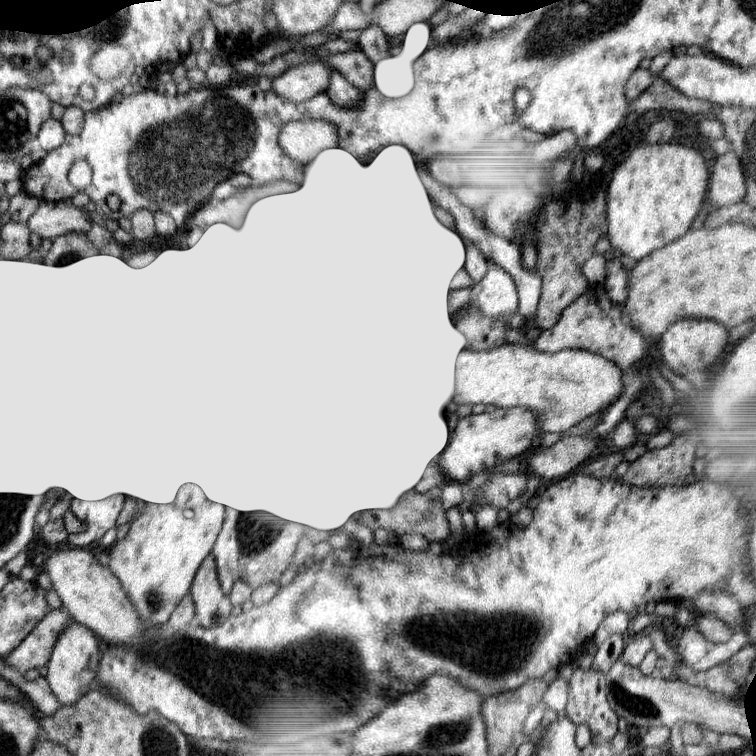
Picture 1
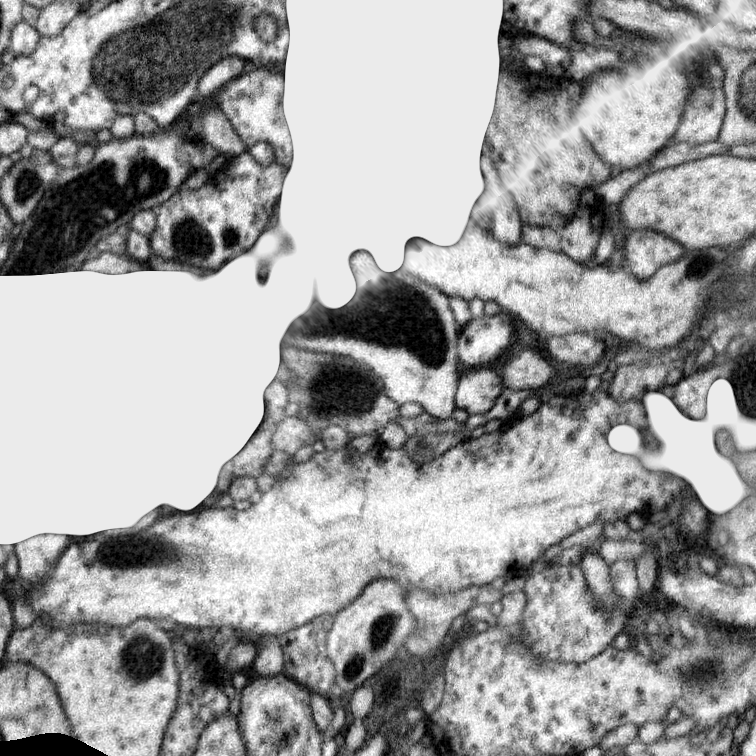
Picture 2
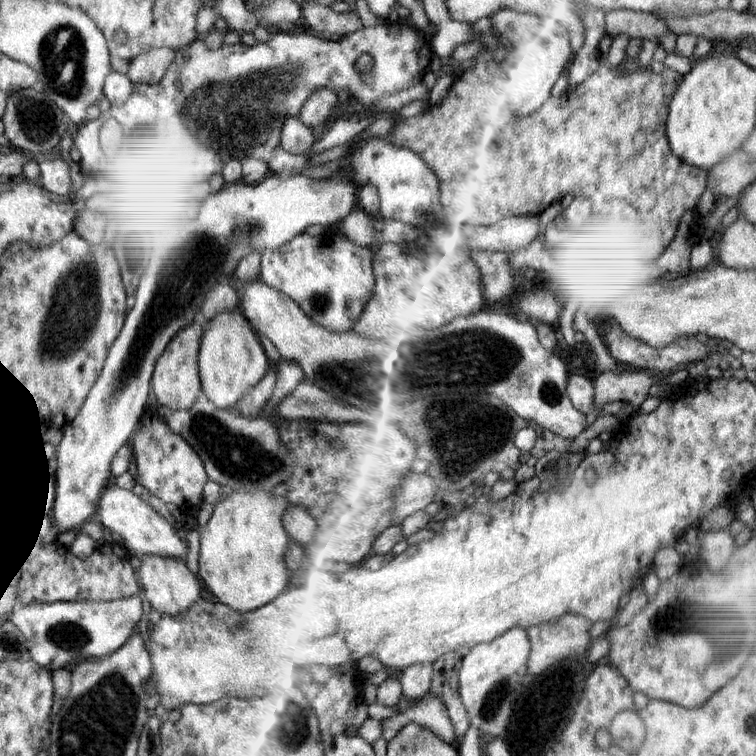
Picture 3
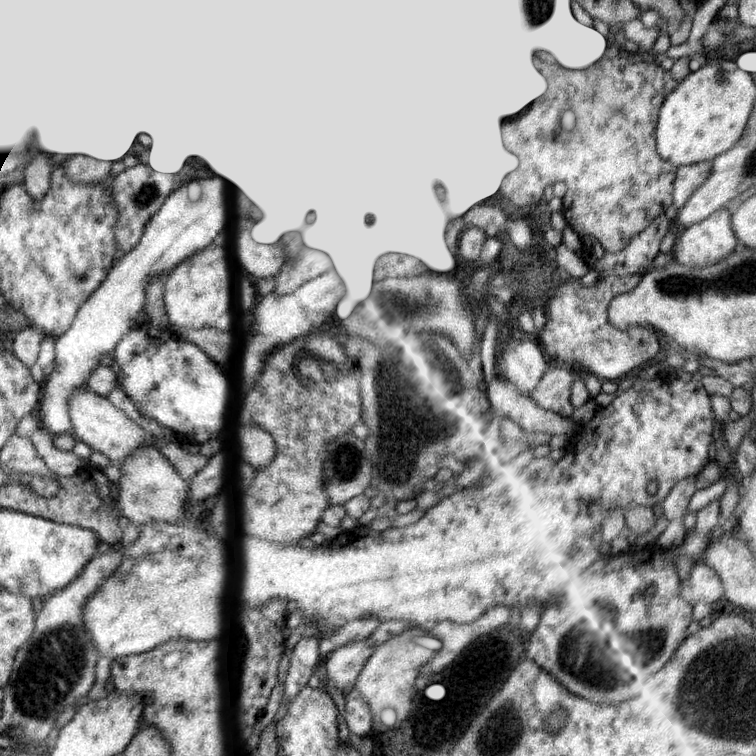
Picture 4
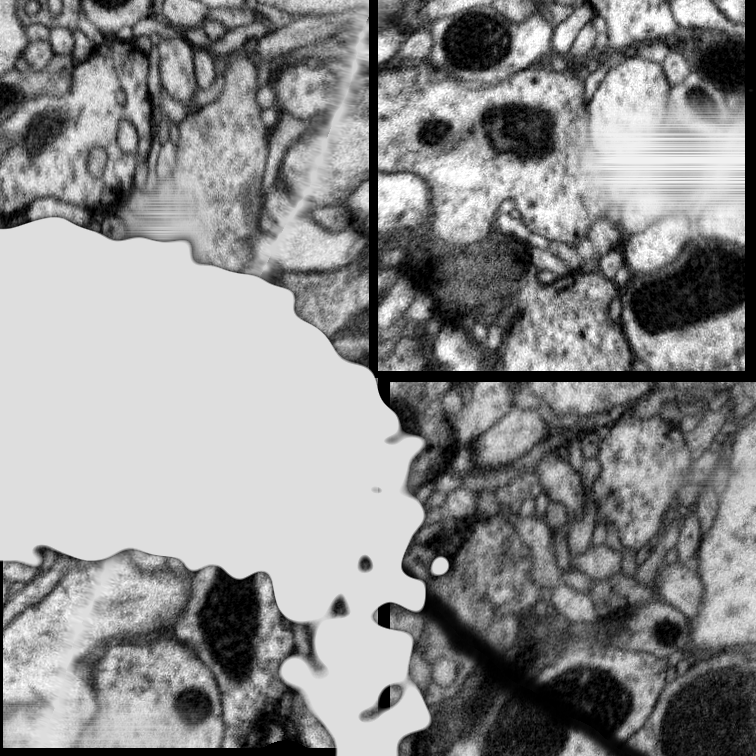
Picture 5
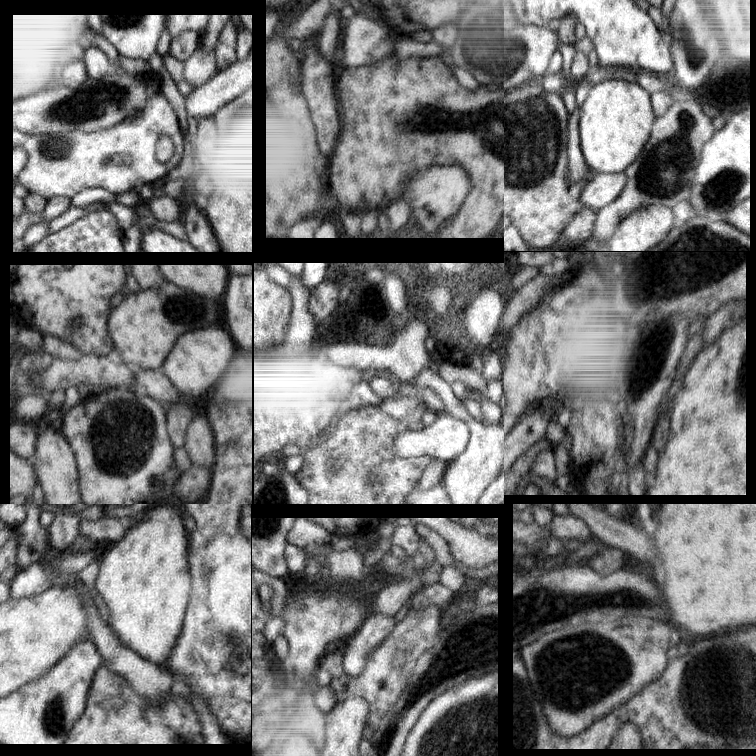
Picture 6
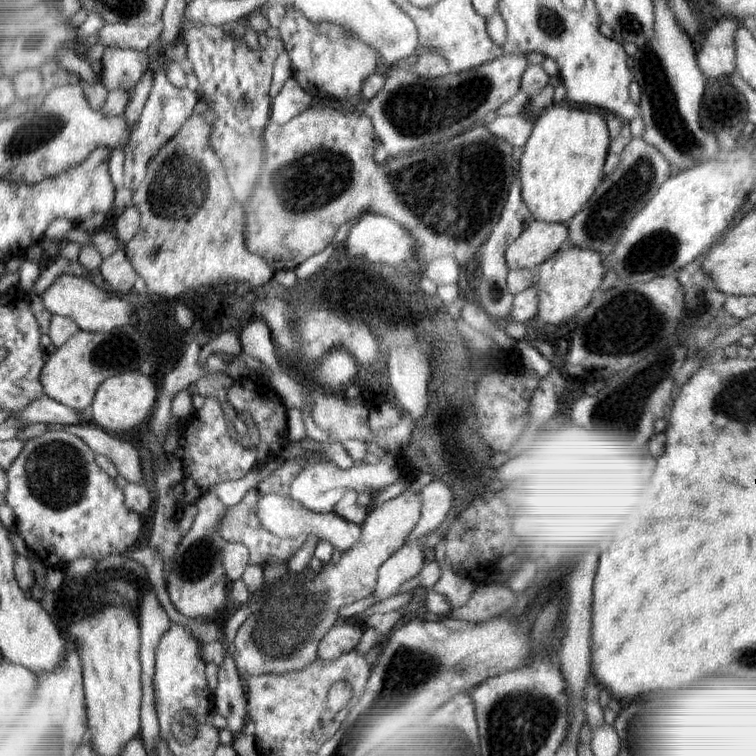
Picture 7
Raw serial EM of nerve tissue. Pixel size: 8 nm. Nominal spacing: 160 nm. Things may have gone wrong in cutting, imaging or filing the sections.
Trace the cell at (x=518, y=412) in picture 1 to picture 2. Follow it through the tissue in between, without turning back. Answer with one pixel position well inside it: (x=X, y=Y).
(x=484, y=341)

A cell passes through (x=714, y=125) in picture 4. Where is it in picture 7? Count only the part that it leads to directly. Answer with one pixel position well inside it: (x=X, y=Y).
(x=565, y=154)

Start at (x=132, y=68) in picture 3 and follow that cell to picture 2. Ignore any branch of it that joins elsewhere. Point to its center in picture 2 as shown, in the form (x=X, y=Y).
(x=53, y=20)

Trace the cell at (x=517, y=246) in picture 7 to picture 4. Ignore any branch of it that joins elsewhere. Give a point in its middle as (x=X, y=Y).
(x=690, y=178)

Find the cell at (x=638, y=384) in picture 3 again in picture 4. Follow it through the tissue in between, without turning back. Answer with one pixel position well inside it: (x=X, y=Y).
(x=554, y=393)

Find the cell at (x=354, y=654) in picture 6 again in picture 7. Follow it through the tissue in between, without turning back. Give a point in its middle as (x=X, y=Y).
(x=343, y=638)

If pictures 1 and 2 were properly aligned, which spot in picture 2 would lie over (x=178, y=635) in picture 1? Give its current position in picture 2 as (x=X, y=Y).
(x=174, y=534)

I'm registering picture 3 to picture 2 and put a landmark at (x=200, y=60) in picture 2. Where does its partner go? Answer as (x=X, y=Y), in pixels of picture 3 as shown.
(x=307, y=109)

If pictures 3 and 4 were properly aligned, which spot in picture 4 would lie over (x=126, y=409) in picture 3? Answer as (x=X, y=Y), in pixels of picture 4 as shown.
(x=129, y=332)

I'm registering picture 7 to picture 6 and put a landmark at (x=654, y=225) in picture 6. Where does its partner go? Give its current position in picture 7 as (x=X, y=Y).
(x=598, y=285)

